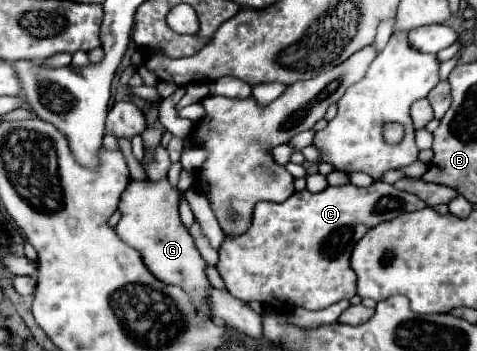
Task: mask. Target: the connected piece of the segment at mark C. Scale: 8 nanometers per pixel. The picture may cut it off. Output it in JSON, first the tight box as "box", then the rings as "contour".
{"box":[216,182,424,310],"contour":[[[374,182],[368,188],[358,188],[354,184],[346,184],[340,188],[328,186],[322,192],[294,192],[288,200],[282,204],[278,202],[256,202],[252,212],[252,224],[250,228],[240,236],[224,236],[224,242],[218,248],[218,264],[216,270],[220,272],[226,290],[244,300],[244,302],[262,302],[264,306],[272,308],[290,304],[294,308],[306,308],[306,310],[322,310],[338,300],[348,300],[356,294],[356,276],[350,268],[350,254],[356,246],[356,242],[374,226],[380,222],[392,220],[404,212],[416,212],[422,210],[424,202],[408,192],[402,192],[386,182]]]}

